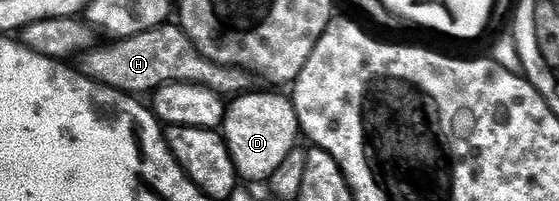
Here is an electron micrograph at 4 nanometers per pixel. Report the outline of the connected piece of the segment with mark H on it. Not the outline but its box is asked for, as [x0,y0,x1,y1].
[80,24,251,96]

